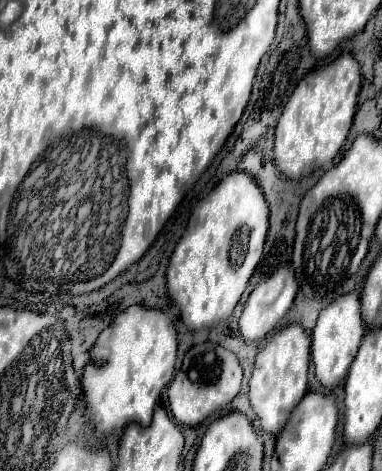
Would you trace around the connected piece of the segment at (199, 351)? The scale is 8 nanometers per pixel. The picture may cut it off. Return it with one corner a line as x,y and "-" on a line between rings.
211,342
197,344
185,354
181,370
177,372
175,380
171,382
167,390
171,414
177,418
179,424
197,426
207,416
227,406
239,394
241,380
243,380
243,372
233,352
225,350
219,344
211,344

